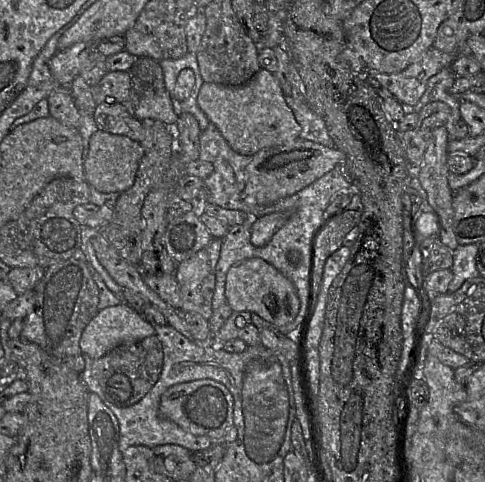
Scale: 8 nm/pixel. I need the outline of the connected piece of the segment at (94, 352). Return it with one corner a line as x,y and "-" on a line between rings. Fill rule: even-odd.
120,303
101,310
91,319
81,334
79,347
81,354
97,360
116,347
141,341
154,334
154,327
143,315
133,311
126,303

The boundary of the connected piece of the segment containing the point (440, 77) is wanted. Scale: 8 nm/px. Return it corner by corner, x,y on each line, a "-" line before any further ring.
450,67
441,69
428,80
425,92
421,96
417,106
414,107
419,112
419,109
430,102
441,101
446,103
451,109
450,116
445,123
449,139
453,137
453,126
455,122
461,119
459,111
460,99
450,93
450,87
455,78

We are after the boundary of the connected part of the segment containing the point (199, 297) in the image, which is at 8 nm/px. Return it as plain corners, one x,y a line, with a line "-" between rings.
212,238
204,248
177,263
174,274
181,295
181,312
198,313
207,320
211,317
220,249
221,239

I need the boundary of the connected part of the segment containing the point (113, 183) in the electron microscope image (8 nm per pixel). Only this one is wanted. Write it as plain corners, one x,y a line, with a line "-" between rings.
98,130
91,136
88,153
83,160
85,181
101,193
120,194
133,185
142,157
143,148
139,142
125,135
114,135

